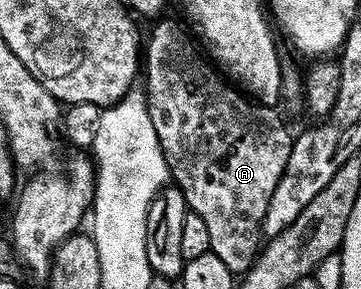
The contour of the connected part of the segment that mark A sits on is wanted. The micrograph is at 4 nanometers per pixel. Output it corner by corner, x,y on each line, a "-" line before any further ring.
160,17
155,20
156,25
152,29
152,36
146,39
146,75
148,71
148,87
146,86
147,103
150,113
150,121
154,121
154,133
158,133
158,145
162,145
162,153
166,157
168,174
174,180
175,186
179,187
184,195
184,200
188,202
189,211
198,213
202,221
206,221
206,229
210,229
211,251
217,255
234,273
243,273
256,262
258,252
261,250
262,228
266,209
270,205
270,197
274,197
274,189
278,186
278,181
286,169
286,161
290,157
293,136
288,135
284,128
284,123
280,120
279,110
276,107
262,106
255,100
248,98
235,86
232,86
223,74
209,61
203,50
196,48
197,40
190,34
189,28
184,27
176,19
164,19

